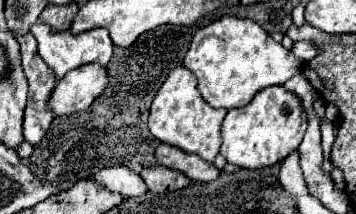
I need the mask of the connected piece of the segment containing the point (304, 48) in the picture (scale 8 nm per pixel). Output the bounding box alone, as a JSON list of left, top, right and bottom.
[292,40,318,62]

